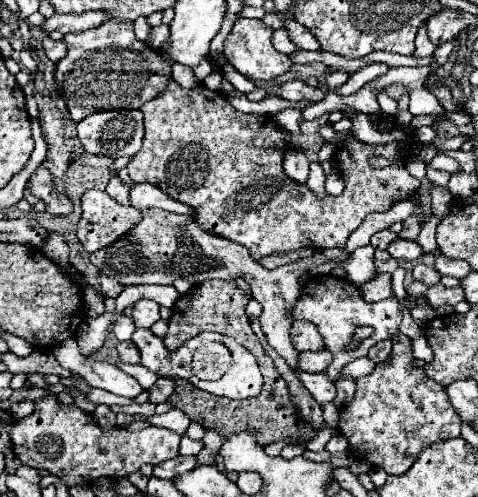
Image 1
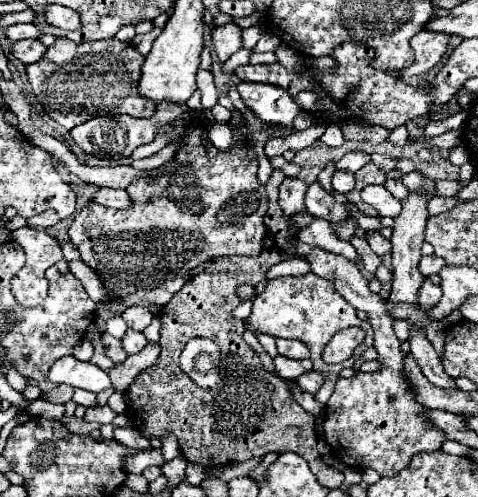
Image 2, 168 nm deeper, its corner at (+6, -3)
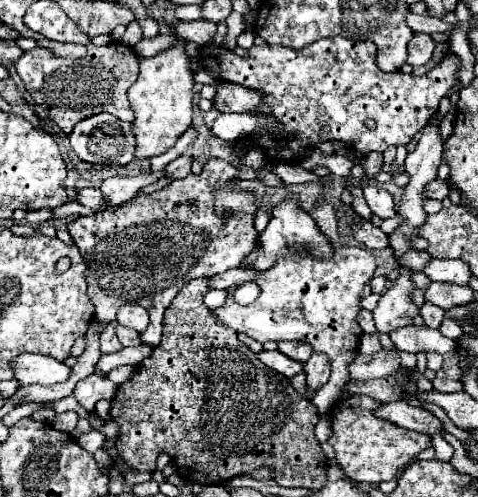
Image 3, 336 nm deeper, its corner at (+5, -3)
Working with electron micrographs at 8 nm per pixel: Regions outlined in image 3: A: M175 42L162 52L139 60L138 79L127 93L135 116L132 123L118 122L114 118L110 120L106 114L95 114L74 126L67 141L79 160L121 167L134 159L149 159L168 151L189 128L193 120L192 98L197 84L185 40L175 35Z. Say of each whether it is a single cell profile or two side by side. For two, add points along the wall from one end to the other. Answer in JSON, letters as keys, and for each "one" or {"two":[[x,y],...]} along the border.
{"A":{"two":[[131,123],[132,133],[136,141],[135,158]]}}

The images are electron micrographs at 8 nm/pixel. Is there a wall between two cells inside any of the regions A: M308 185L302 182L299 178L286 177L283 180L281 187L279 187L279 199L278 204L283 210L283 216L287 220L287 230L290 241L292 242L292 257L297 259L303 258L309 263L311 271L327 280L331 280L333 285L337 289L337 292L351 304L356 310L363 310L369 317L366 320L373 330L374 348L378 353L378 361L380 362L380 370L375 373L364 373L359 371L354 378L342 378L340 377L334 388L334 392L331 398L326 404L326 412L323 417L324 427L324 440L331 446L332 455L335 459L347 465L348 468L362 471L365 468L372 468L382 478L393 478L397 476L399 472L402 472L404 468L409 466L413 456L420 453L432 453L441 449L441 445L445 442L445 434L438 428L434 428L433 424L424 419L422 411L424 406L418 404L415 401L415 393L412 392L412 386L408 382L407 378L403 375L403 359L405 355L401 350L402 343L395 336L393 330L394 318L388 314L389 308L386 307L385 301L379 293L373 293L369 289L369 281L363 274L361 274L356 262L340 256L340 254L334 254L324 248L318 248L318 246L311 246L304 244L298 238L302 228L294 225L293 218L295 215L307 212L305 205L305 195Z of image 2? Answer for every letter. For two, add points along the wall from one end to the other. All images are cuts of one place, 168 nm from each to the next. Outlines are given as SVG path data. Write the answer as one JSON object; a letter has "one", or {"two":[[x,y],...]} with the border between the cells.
{"A":"one"}

